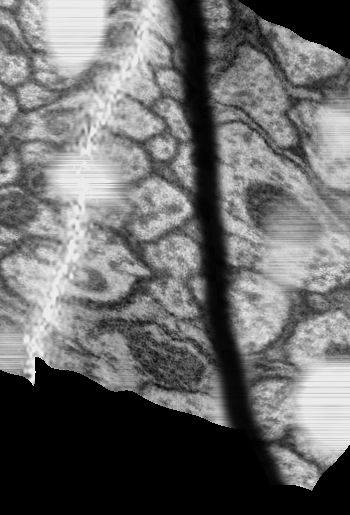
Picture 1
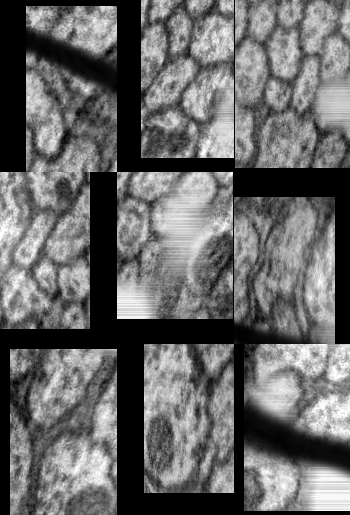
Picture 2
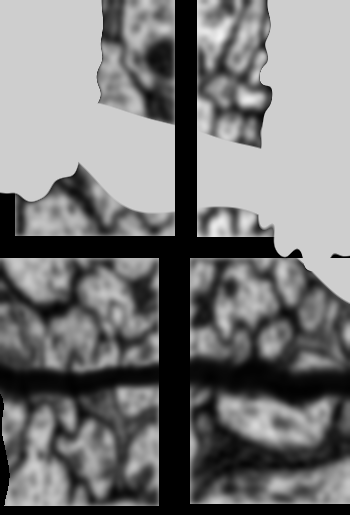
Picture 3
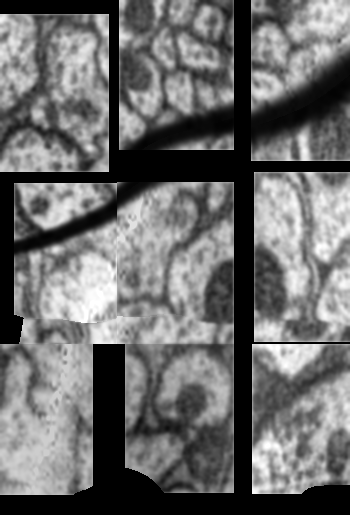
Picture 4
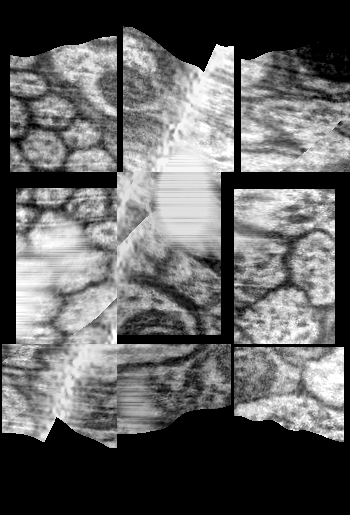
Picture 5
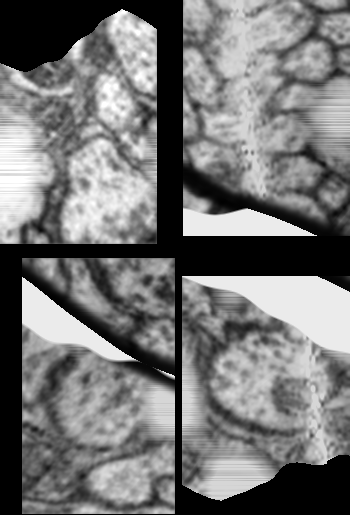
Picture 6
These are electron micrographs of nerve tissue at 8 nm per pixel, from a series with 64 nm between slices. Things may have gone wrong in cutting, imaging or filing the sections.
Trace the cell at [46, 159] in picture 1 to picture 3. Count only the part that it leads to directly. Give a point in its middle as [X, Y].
[221, 89]

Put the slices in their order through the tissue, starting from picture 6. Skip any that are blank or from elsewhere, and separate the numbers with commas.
6, 5, 2, 1, 4, 3

